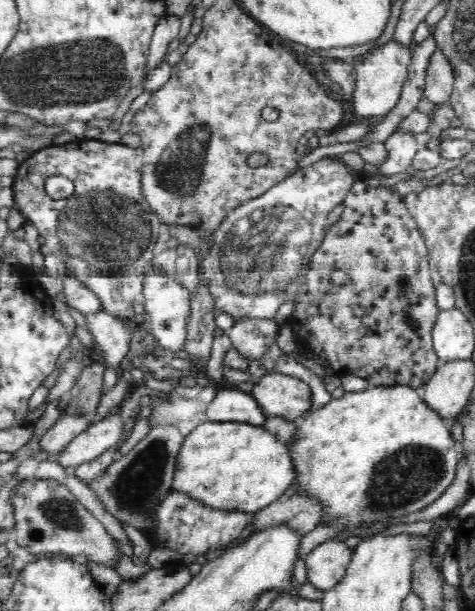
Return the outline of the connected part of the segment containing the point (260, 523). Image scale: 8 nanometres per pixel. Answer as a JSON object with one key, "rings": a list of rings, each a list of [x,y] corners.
{"rings":[[[294,495],[287,501],[274,501],[250,515],[253,531],[264,529],[272,524],[288,524],[288,528],[306,534],[320,525],[321,507],[316,499],[308,495]]]}

